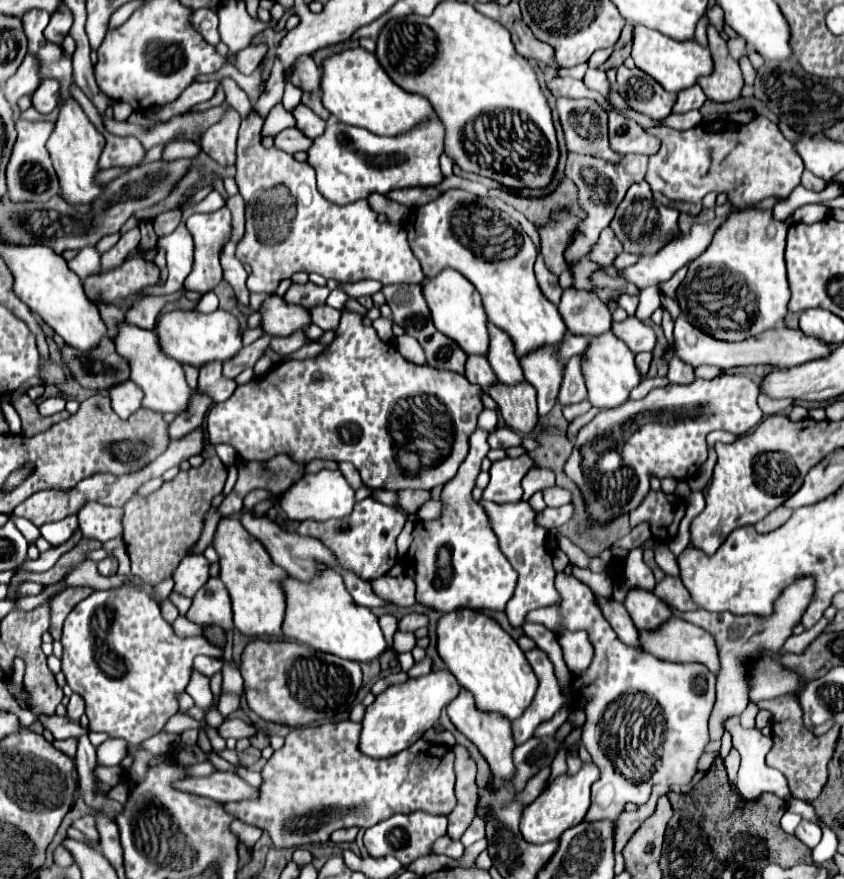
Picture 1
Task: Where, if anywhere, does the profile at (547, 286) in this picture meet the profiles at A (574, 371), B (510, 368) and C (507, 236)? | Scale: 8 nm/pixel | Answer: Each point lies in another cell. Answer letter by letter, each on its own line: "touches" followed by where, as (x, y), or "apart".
A: apart
B: apart
C: touches (538, 284)

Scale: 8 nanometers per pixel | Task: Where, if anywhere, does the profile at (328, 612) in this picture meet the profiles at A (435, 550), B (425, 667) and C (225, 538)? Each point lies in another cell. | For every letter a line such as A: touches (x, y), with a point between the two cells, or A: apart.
A: apart
B: apart
C: touches (284, 604)

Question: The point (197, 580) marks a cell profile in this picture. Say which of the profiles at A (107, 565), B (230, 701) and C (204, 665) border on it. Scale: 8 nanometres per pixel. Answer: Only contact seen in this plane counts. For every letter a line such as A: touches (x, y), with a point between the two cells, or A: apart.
A: apart
B: apart
C: apart

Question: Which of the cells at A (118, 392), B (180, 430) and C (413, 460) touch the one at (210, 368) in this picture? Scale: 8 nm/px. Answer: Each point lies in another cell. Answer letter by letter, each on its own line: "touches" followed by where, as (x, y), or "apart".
A: apart
B: touches (206, 393)
C: touches (228, 398)

